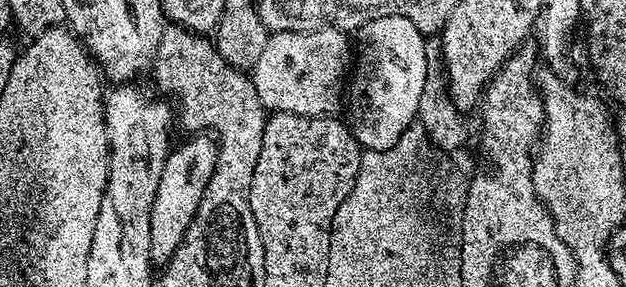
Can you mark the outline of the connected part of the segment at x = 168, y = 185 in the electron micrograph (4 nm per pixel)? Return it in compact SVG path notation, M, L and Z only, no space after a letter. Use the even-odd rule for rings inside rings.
M193 134L181 145L170 151L167 162L163 166L163 174L159 174L159 186L155 186L155 202L151 202L151 258L154 265L164 266L179 250L179 242L187 234L195 214L199 210L199 202L203 202L203 194L207 194L207 182L211 182L211 174L215 174L217 165L217 141L209 134Z

